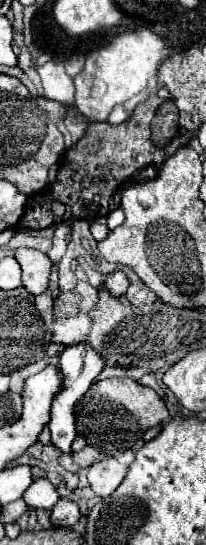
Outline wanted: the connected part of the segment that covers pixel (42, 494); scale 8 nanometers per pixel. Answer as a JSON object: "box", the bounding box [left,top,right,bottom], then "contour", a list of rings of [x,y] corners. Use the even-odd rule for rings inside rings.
{"box":[22,479,60,511],"contour":[[[36,479],[26,489],[26,493],[24,493],[22,499],[28,505],[28,509],[34,509],[34,511],[36,509],[50,511],[60,501],[60,495],[58,495],[56,487],[48,479]]]}

